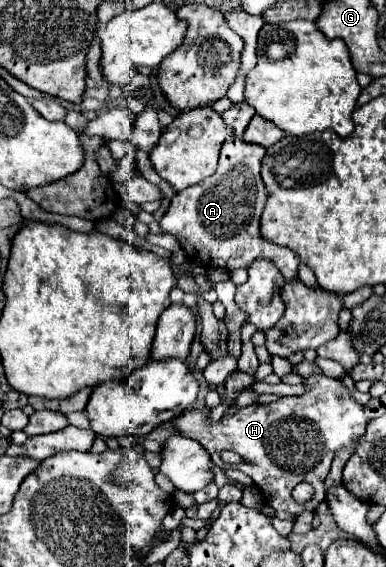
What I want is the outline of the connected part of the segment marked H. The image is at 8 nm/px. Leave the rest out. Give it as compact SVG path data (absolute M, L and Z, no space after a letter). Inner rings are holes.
M316 374L306 380L306 386L310 392L302 396L284 396L270 404L252 404L220 422L208 420L210 408L206 406L202 410L186 410L174 420L174 428L182 436L198 440L220 468L222 450L232 450L246 458L246 462L236 468L252 478L266 502L274 510L284 510L298 516L304 510L316 510L316 506L324 500L324 478L330 472L334 452L350 446L354 438L360 438L368 424L364 406L354 402L340 380ZM302 482L314 488L312 500L304 504L292 498L294 486Z

